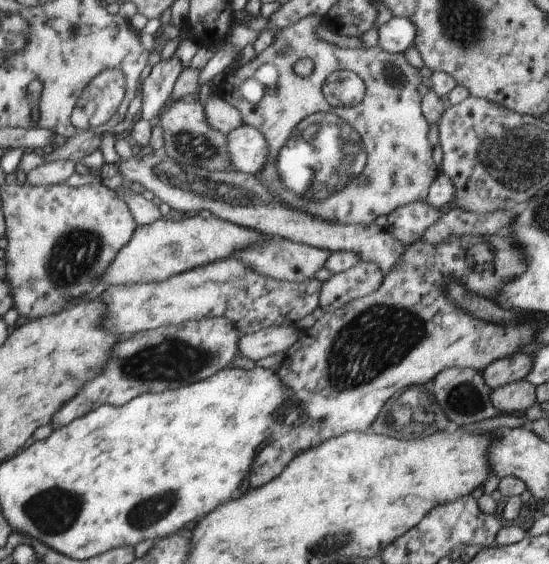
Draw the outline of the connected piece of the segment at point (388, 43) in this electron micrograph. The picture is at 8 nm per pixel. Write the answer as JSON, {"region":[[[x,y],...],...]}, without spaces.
{"region":[[[406,17],[392,18],[378,28],[378,46],[386,53],[402,54],[414,46],[417,28]]]}

